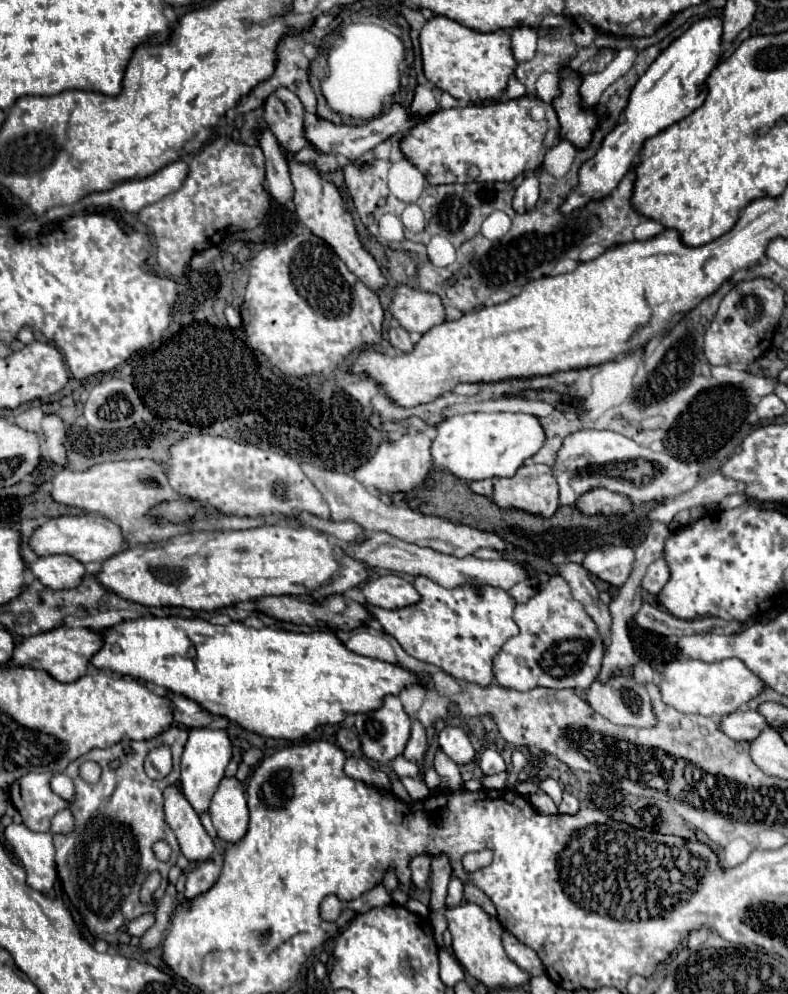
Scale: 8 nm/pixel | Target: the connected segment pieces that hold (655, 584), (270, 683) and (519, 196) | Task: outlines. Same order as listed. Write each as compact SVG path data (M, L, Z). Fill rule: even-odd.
M657 560L647 568L647 574L643 578L643 590L647 590L649 594L659 594L659 590L667 584L669 580L669 566L665 564L665 560Z
M135 618L123 620L103 630L103 646L93 654L91 664L99 670L131 676L141 682L153 682L175 694L197 702L215 716L225 716L245 730L269 738L299 740L319 724L341 724L347 714L377 710L387 694L399 694L409 684L423 682L421 676L377 658L359 656L347 650L331 632L285 632L263 628L255 630L243 622L215 626L201 618Z
M529 174L523 184L515 190L513 198L513 210L517 214L525 214L527 210L533 210L539 200L539 180L535 174Z

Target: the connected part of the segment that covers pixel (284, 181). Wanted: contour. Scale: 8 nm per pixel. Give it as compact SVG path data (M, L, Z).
M263 130L257 134L259 146L265 154L265 170L267 170L267 190L269 194L285 204L293 198L293 184L289 178L289 166L287 166L287 158L279 148L277 138L271 134L271 130Z

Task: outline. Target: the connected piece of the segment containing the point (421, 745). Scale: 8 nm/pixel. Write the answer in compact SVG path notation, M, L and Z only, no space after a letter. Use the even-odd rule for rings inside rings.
M413 720L411 724L411 738L403 750L403 758L411 760L411 762L421 762L423 754L427 750L427 734L425 734L425 726L419 720Z

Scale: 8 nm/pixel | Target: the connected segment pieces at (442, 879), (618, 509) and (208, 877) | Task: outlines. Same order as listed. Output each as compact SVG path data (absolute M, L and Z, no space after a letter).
M439 854L433 858L431 862L431 922L433 922L433 930L435 930L435 938L437 938L437 946L443 948L443 940L441 934L443 930L447 930L447 922L443 918L443 904L447 898L447 884L451 878L451 862L447 858L447 854Z
M605 488L591 490L591 492L583 494L577 502L577 508L587 516L593 516L593 514L603 514L603 516L627 514L631 510L631 506L633 506L633 502L627 496L609 492Z
M213 860L197 862L191 872L187 872L187 888L185 898L195 898L203 892L207 892L219 878L219 866Z

